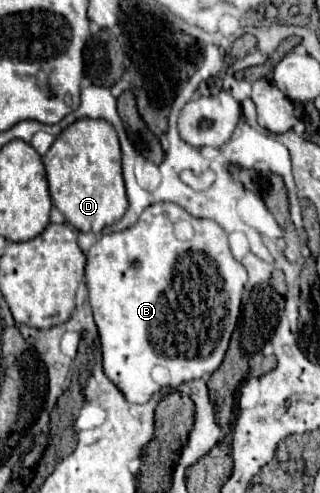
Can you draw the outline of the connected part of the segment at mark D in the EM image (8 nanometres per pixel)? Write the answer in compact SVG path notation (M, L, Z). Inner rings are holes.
M80 118L64 128L44 156L44 168L52 202L74 228L100 234L104 226L112 226L124 216L128 200L122 180L120 144L110 122Z

